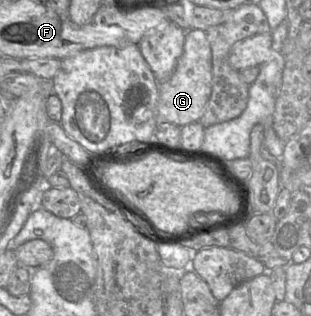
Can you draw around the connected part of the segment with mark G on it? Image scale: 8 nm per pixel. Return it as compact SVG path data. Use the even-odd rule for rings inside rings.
M190 29L185 32L183 53L171 76L159 84L158 117L183 127L202 117L212 91L212 53L206 32Z

